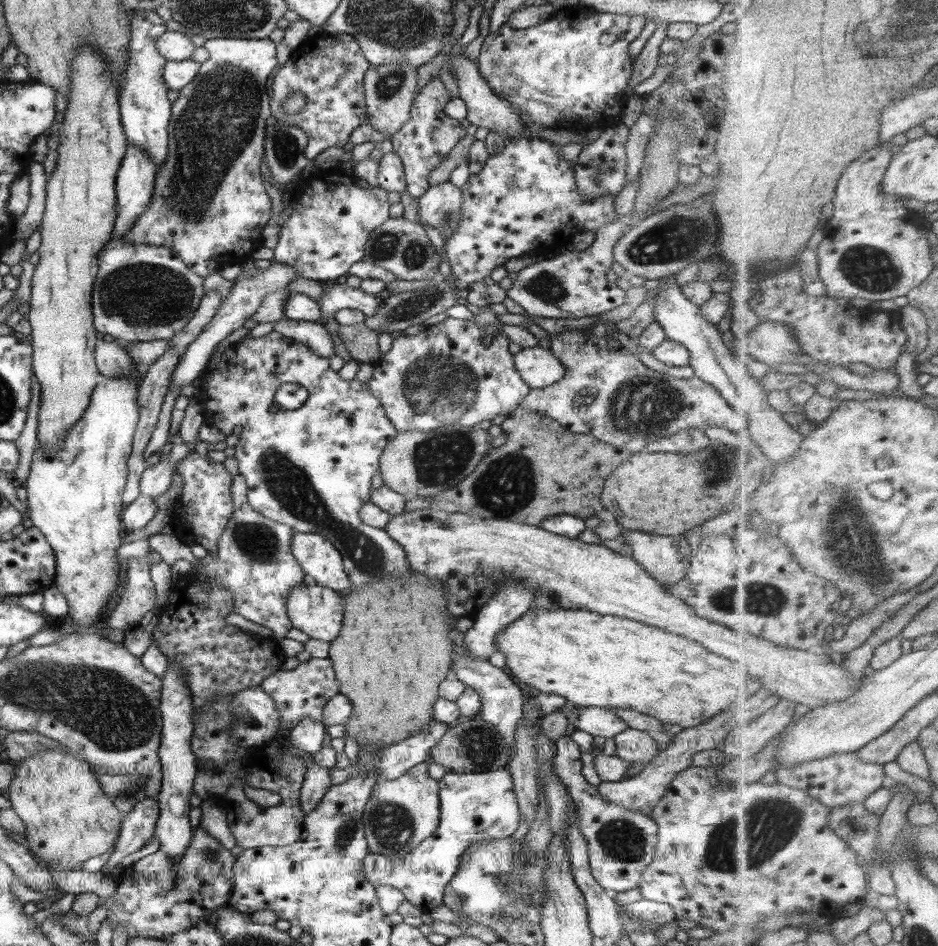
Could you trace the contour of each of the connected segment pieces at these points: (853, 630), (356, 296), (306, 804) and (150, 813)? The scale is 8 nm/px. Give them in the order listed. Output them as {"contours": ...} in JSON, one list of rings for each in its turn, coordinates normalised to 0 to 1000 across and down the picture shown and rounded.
{"contours":[[[[977,622],[968,627],[958,627],[953,631],[949,631],[946,636],[938,638],[932,648],[909,656],[903,665],[903,671],[899,675],[889,675],[885,679],[885,689],[896,689],[904,692],[904,689],[917,685],[933,670],[933,666],[938,664],[940,660],[943,660],[946,655],[952,653],[952,650],[956,649],[964,640],[971,637],[981,628],[983,626]]],[[[355,300],[344,305],[341,322],[341,341],[348,341],[351,334],[360,328],[374,326],[387,330],[390,335],[403,330],[407,314],[397,313],[384,304],[373,304],[369,300]]],[[[339,807],[326,808],[325,821],[321,831],[320,853],[324,860],[330,859],[345,842],[352,829],[354,829],[353,812],[343,811]]],[[[152,841],[139,851],[139,858],[132,860],[129,869],[122,901],[110,915],[109,925],[119,926],[117,920],[128,915],[132,906],[149,899],[163,885],[166,868],[170,864],[168,847],[162,842]]]]}

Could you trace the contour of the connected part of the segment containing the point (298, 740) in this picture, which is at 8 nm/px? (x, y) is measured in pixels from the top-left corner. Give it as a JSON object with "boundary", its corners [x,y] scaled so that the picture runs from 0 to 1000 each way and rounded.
{"boundary":[[[322,759],[309,772],[307,784],[318,793],[335,797],[345,788],[348,771],[349,768],[343,762],[339,763],[339,761],[333,761],[333,759]]]}

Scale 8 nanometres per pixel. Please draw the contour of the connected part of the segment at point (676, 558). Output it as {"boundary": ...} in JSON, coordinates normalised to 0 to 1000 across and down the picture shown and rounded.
{"boundary":[[[664,560],[665,576],[673,580],[673,590],[679,593],[690,607],[707,619],[717,619],[729,612],[736,597],[736,577],[730,566],[704,567],[684,561]]]}

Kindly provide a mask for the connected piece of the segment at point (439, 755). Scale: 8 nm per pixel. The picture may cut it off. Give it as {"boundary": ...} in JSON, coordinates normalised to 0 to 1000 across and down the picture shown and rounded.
{"boundary":[[[511,758],[501,759],[497,763],[479,768],[458,795],[458,804],[469,808],[477,815],[488,817],[511,817],[541,812],[541,805],[544,803],[544,791],[539,789],[531,772]]]}

